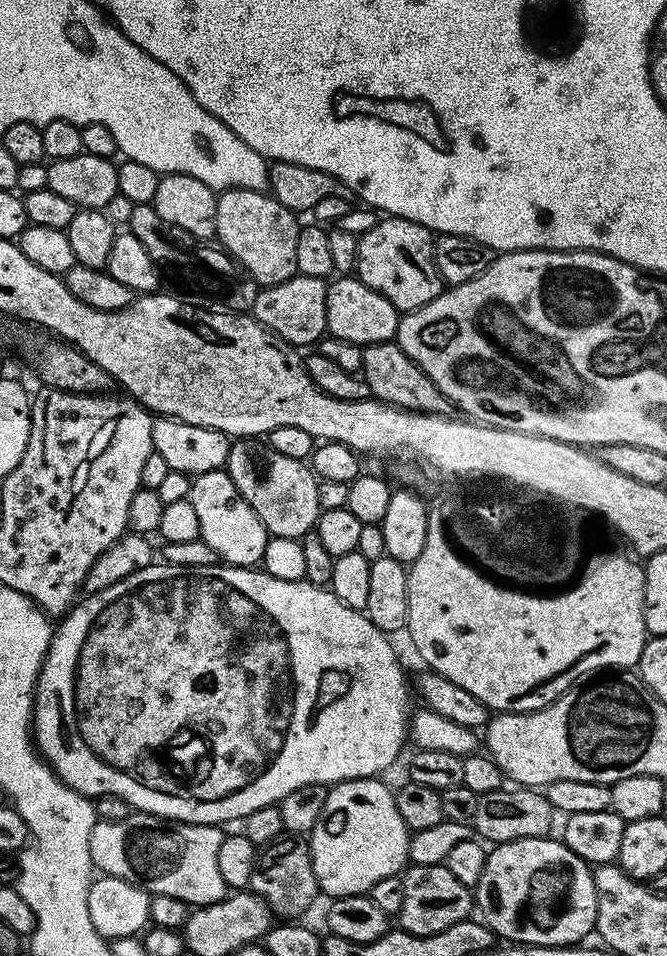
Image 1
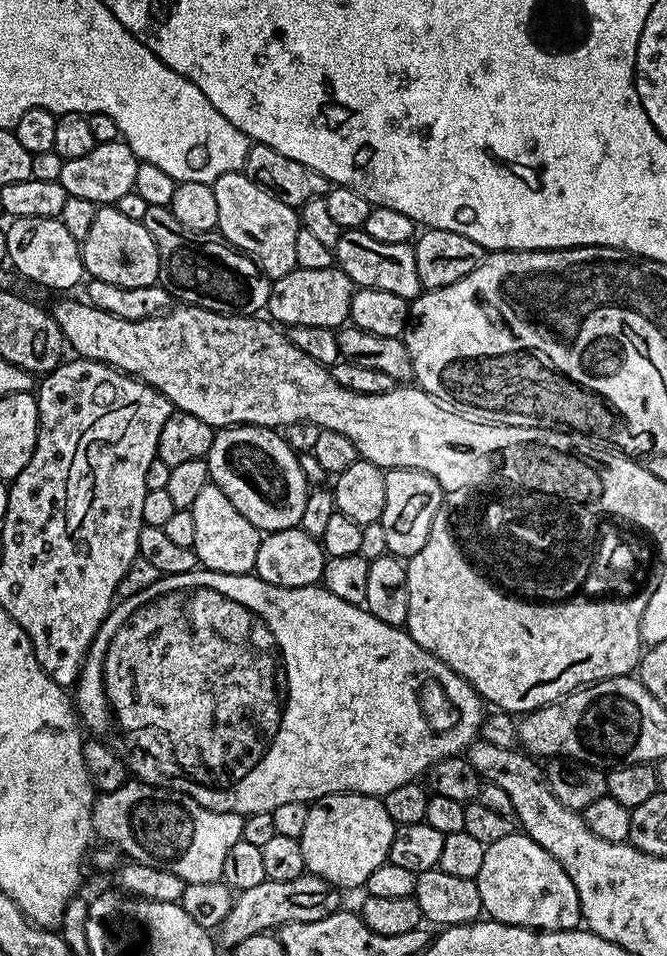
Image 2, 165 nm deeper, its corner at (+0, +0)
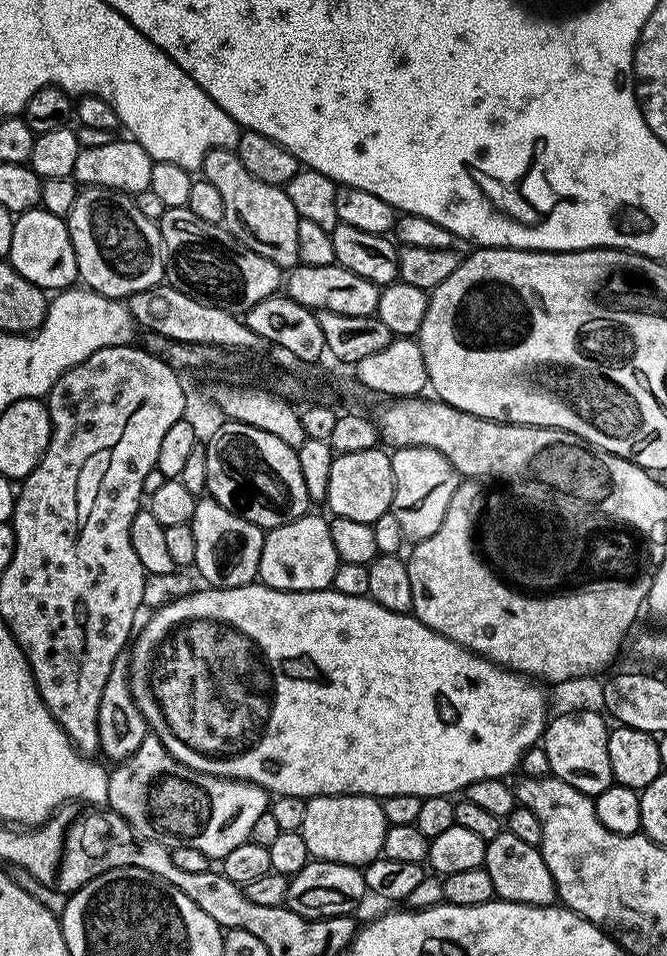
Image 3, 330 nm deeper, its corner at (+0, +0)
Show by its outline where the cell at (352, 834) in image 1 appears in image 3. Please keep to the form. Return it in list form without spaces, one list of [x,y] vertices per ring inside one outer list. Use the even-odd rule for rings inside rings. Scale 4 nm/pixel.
[[[314,796],[308,800],[306,819],[299,832],[306,838],[309,857],[366,866],[384,851],[388,819],[382,814],[380,800],[374,796]]]

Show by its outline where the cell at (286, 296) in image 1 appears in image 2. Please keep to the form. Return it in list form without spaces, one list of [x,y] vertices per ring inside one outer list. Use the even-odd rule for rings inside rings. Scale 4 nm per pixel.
[[[338,266],[326,270],[296,267],[290,274],[272,280],[271,285],[266,312],[277,325],[285,329],[294,326],[326,326],[339,330],[349,323],[354,285],[351,278]]]

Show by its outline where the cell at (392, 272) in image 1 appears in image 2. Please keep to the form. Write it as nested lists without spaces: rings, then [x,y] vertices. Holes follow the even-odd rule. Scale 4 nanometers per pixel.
[[[344,230],[334,249],[334,260],[339,268],[351,278],[353,285],[374,290],[386,290],[398,294],[409,302],[420,295],[422,289],[418,278],[418,266],[414,263],[414,247],[411,243],[393,246],[390,242],[374,242],[363,230]]]

